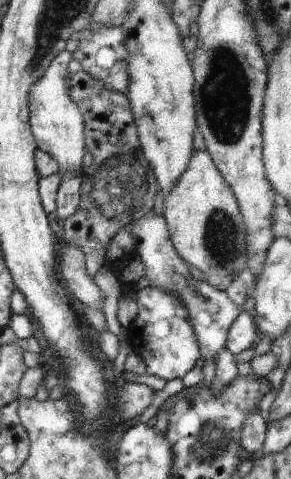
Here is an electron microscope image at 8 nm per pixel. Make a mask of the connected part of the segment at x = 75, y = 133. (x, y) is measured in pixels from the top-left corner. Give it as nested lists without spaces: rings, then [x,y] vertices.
[[[63,51],[44,77],[35,85],[31,93],[32,125],[39,147],[50,152],[60,162],[60,173],[82,170],[87,149],[87,123],[85,115],[79,104],[72,97],[72,77],[70,63],[75,59],[70,51]]]

